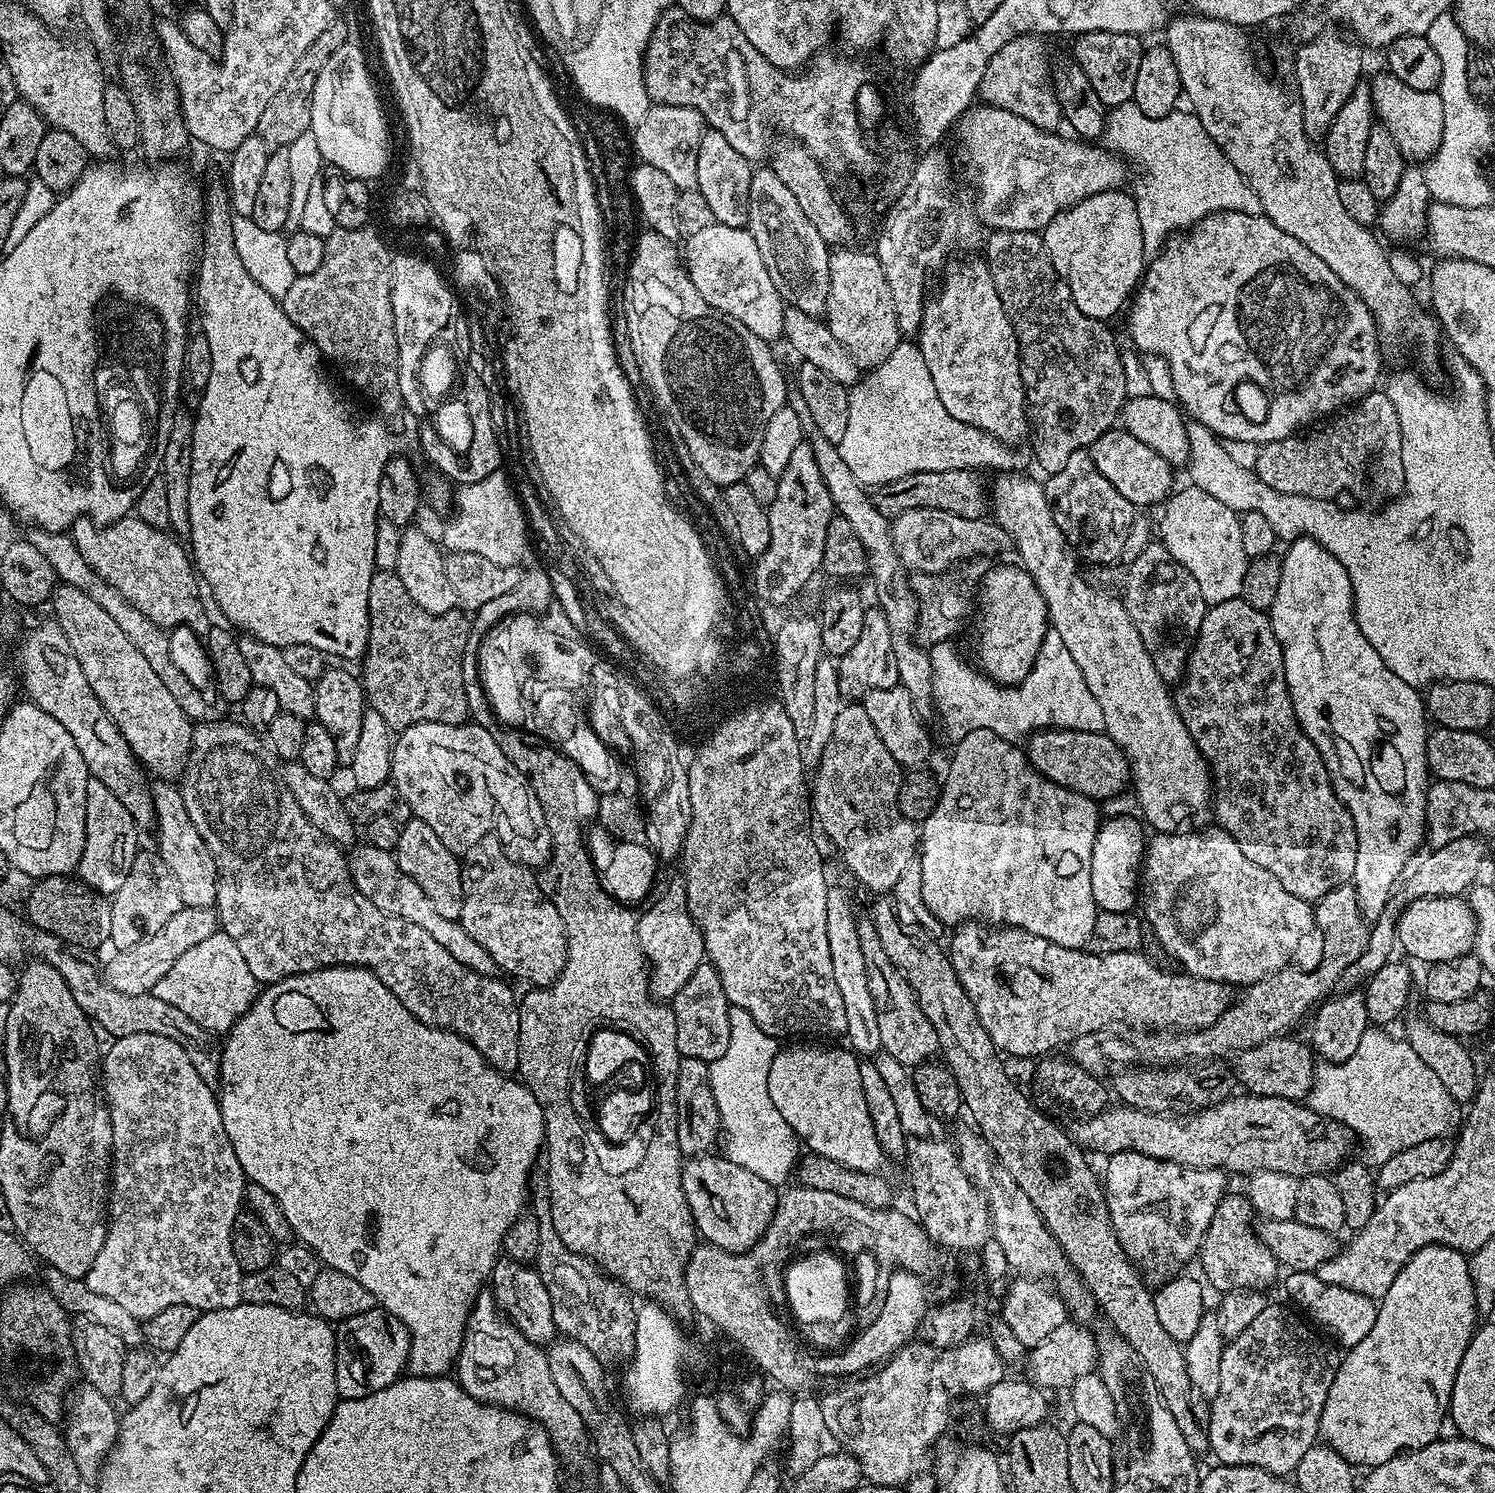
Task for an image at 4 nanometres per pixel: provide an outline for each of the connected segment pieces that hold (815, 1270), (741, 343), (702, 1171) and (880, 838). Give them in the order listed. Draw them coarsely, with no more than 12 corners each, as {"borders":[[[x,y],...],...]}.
{"borders":[[[812,1250],[785,1269],[791,1315],[830,1326],[850,1304],[848,1268]],[[641,231],[624,328],[653,402],[721,486],[790,389],[769,341]],[[727,1155],[683,1161],[697,1233],[739,1254],[760,1243],[778,1192]],[[843,705],[810,808],[844,864],[888,894],[918,856],[902,765]]]}

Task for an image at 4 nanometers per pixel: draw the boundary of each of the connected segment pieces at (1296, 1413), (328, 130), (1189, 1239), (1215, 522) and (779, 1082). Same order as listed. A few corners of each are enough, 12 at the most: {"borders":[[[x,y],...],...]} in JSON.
{"borders":[[[1265,1303],[1225,1343],[1208,1447],[1287,1477],[1342,1356]],[[359,43],[338,46],[312,95],[325,165],[373,182],[388,120]],[[1137,1152],[1102,1168],[1118,1242],[1149,1281],[1199,1253],[1223,1168]],[[1191,484],[1158,538],[1207,605],[1239,599],[1239,513]],[[794,1042],[767,1075],[813,1154],[880,1172],[849,1049]]]}

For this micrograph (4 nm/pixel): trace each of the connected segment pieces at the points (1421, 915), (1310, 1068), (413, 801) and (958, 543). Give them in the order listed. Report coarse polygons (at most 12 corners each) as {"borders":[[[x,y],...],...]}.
{"borders":[[[1460,896],[1410,903],[1397,945],[1424,966],[1476,947],[1476,919]],[[1281,1034],[1235,1055],[1253,1096],[1307,1099],[1316,1058]],[[475,722],[411,724],[391,783],[442,846],[487,832],[539,870],[552,835],[527,775]],[[933,508],[891,517],[909,573],[938,574],[1013,547],[991,518]]]}

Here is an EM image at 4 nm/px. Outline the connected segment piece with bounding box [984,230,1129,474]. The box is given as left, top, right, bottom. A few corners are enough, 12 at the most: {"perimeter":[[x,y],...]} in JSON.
{"perimeter":[[988,234],[1036,464],[1117,423],[1121,346],[1043,235]]}

